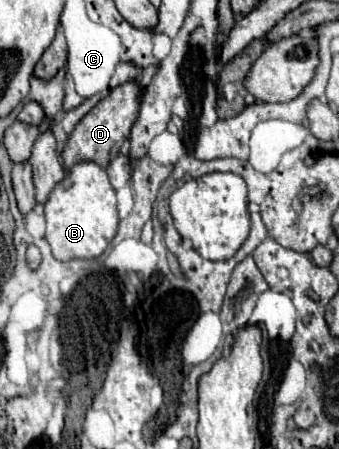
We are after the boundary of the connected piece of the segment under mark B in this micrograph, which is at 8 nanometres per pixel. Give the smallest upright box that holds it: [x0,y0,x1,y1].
[44,161,120,261]

